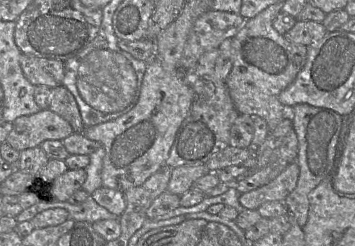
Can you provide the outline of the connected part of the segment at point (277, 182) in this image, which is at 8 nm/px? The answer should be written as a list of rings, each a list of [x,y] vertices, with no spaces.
[[[296,162],[290,163],[273,180],[267,184],[240,195],[240,204],[250,210],[258,209],[262,204],[272,201],[284,202],[296,188],[300,168]]]

